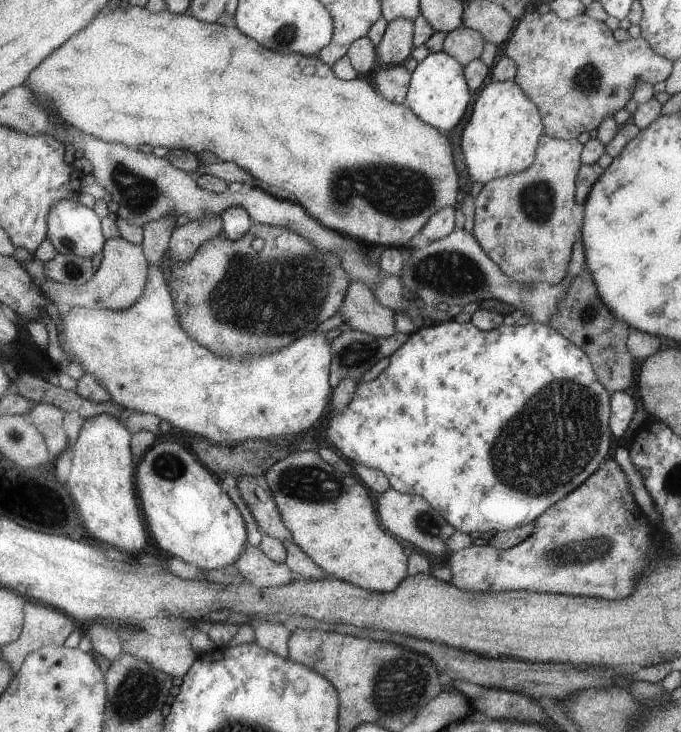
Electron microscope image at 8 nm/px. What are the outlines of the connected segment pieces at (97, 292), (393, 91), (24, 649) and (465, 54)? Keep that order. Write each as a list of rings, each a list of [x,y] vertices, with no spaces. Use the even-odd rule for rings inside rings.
[[[124,238],[106,240],[103,248],[104,258],[94,277],[82,285],[66,285],[55,281],[39,282],[41,290],[49,300],[62,309],[85,307],[88,309],[109,309],[120,311],[131,308],[138,303],[146,291],[147,280],[150,278],[150,266],[141,246],[135,246]]]
[[[404,66],[381,67],[374,69],[374,84],[378,93],[392,103],[406,103],[406,90],[409,90],[410,72]]]
[[[27,600],[24,615],[20,637],[2,648],[1,660],[10,665],[14,674],[33,651],[49,645],[63,647],[66,638],[75,630],[72,617],[36,601]]]
[[[459,27],[445,34],[443,52],[454,57],[466,67],[481,56],[485,42],[479,31]]]

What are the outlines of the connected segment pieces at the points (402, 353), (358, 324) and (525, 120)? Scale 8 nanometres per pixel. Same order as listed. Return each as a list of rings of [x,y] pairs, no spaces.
[[[449,322],[433,325],[420,324],[410,339],[391,355],[390,365],[372,382],[360,381],[353,400],[342,413],[332,413],[328,426],[328,442],[334,444],[345,459],[382,472],[391,488],[400,493],[419,495],[433,506],[456,531],[472,532],[512,531],[532,523],[554,504],[571,495],[599,471],[602,460],[610,454],[612,434],[608,426],[610,394],[596,377],[594,366],[584,349],[567,340],[562,333],[546,324],[529,323],[527,326],[507,326],[490,331],[478,329],[472,322]]]
[[[352,281],[338,316],[342,316],[355,331],[383,338],[395,334],[395,314],[378,304],[366,284]]]
[[[491,81],[476,100],[462,134],[464,163],[470,177],[486,184],[500,176],[529,168],[535,160],[544,130],[538,106],[516,82]]]

